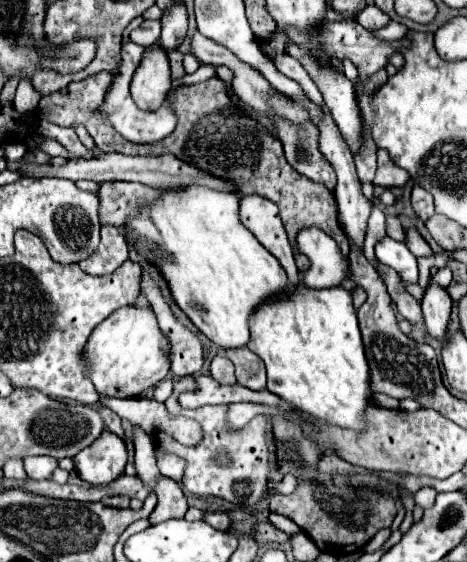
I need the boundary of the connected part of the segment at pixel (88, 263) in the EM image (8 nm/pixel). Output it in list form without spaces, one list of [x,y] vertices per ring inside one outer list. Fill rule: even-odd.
[[[102,226],[98,250],[80,262],[80,268],[92,276],[112,274],[124,260],[128,260],[128,246],[122,232],[114,226]]]

